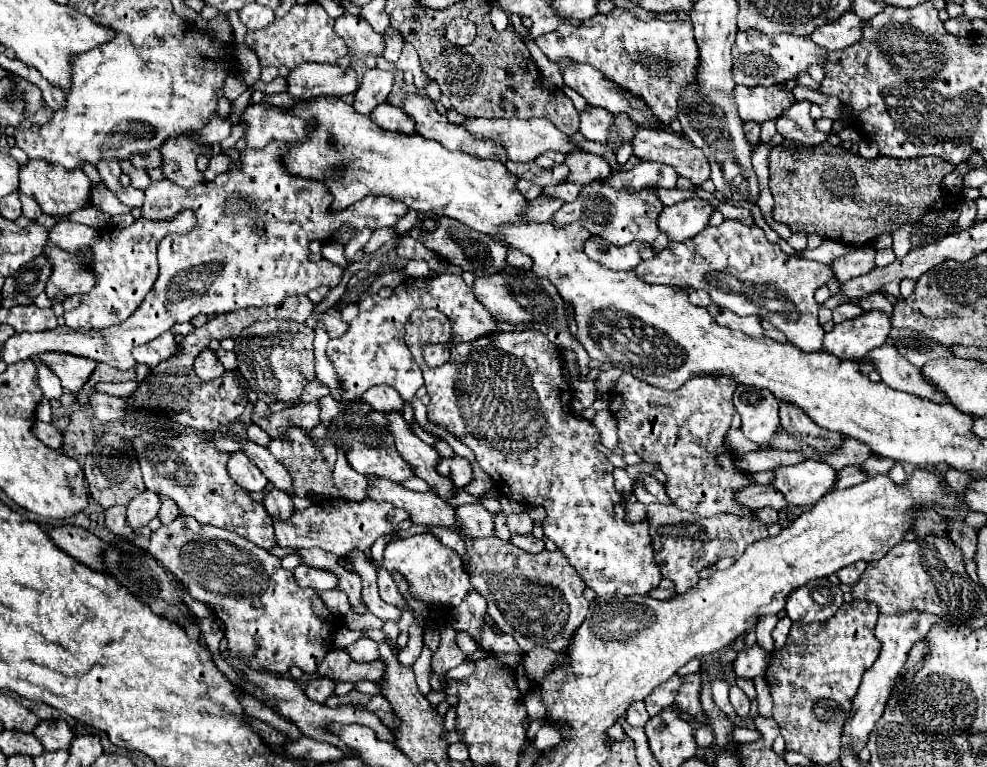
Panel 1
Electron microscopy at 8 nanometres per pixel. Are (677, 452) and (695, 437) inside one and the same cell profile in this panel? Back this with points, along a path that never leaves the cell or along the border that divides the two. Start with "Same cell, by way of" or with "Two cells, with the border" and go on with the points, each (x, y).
Same cell, by way of (682, 443)

